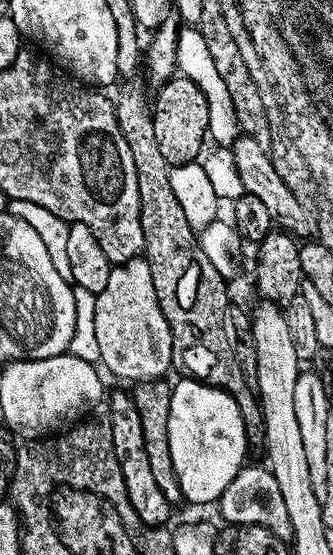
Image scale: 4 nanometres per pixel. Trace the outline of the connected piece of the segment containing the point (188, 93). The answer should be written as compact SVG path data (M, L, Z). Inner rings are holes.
M174 74L166 84L160 85L156 89L157 97L151 100L155 143L170 166L194 163L202 155L209 134L209 107L200 83L181 75Z

